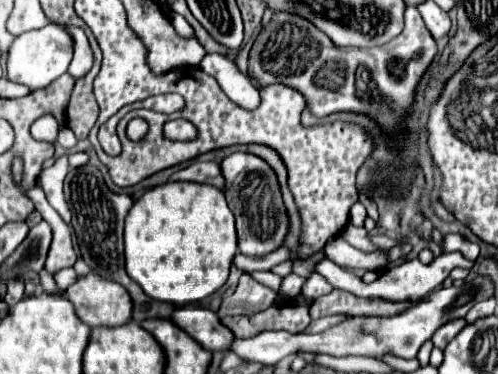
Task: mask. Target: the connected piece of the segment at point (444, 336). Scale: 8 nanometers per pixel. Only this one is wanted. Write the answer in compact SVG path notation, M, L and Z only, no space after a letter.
M457 318L457 320L453 320L453 322L447 322L447 324L443 324L435 334L433 334L433 344L437 346L437 348L445 348L447 344L449 344L449 340L451 338L455 338L461 330L463 330L463 326L465 326L467 322L465 322L465 318Z

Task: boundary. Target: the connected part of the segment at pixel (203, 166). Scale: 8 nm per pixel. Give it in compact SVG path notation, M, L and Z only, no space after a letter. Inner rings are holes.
M193 162L191 166L175 172L171 180L189 180L189 182L201 182L211 184L219 190L225 190L225 178L221 174L219 164L215 162Z

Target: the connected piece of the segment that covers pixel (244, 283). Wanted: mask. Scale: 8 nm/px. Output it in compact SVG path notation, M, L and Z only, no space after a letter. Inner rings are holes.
M243 272L235 294L229 298L223 298L217 314L221 318L229 314L255 314L255 312L269 308L273 300L275 300L275 292L271 288L253 280L249 272Z

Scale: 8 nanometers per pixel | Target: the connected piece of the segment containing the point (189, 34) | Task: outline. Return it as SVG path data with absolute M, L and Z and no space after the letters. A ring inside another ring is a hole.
M173 14L171 22L173 22L173 26L181 38L193 38L195 36L195 30L191 28L191 24L181 14Z

